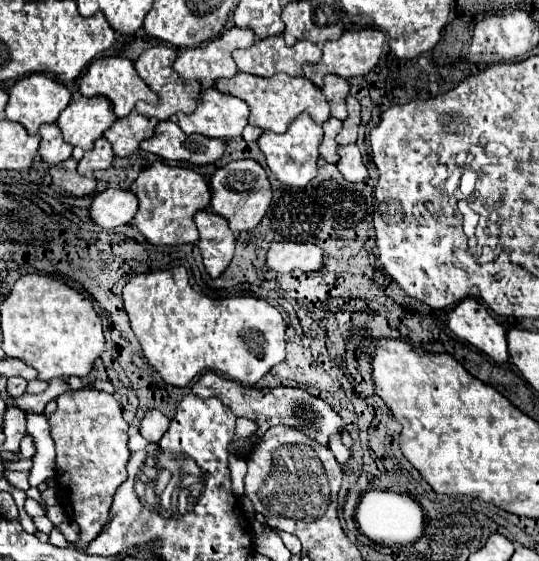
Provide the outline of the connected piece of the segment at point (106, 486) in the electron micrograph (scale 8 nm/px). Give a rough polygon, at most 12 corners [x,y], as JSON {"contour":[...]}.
{"contour":[[65,391],[49,417],[59,499],[101,533],[129,461],[121,405]]}

